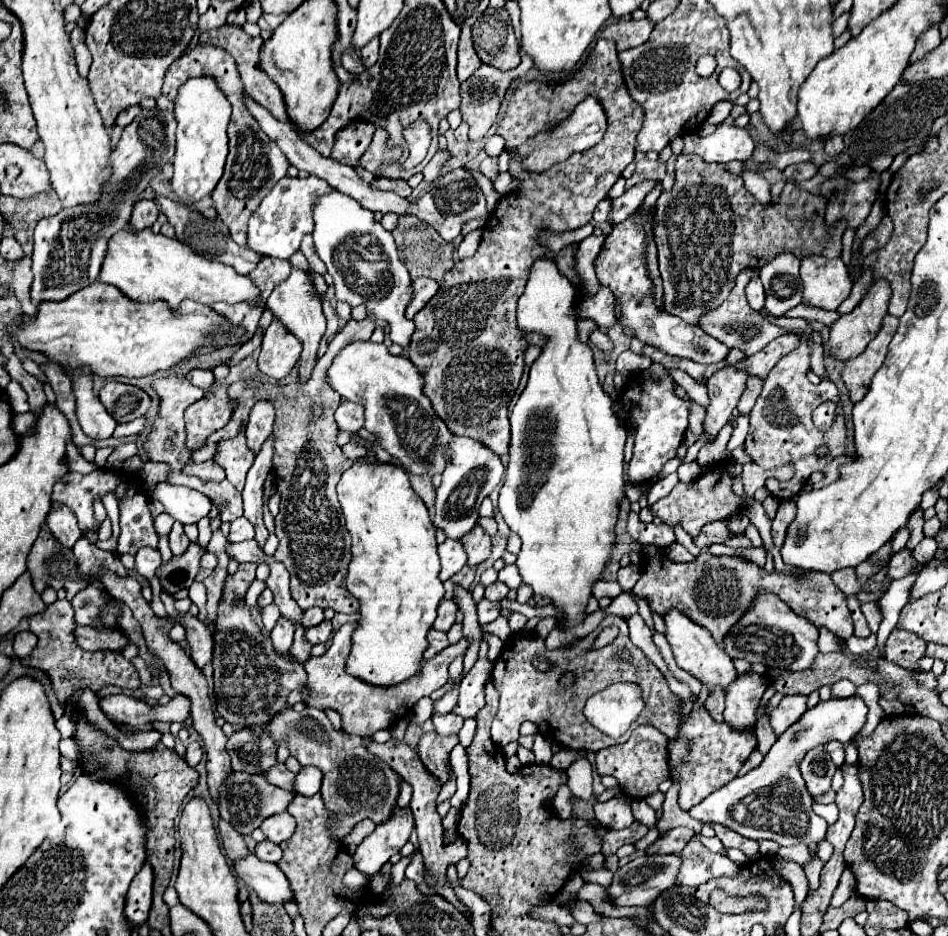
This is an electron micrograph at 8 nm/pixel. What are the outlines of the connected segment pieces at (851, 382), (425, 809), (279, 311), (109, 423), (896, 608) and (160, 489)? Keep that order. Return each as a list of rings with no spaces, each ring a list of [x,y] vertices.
[[[887,313],[883,317],[883,325],[881,325],[879,333],[867,345],[867,349],[857,359],[851,359],[845,363],[841,377],[847,385],[851,403],[859,403],[867,395],[871,379],[887,355],[887,345],[891,343],[891,339],[897,331],[897,325],[899,325],[899,317],[893,317]]]
[[[401,775],[401,777],[413,787],[411,811],[415,817],[415,831],[419,835],[419,851],[423,853],[425,865],[429,867],[429,871],[437,877],[439,883],[443,883],[449,865],[457,865],[461,859],[467,857],[467,844],[461,837],[458,837],[448,846],[443,847],[443,825],[441,825],[441,817],[439,817],[437,807],[435,807],[435,801],[439,795],[439,789],[437,789],[439,785],[435,783],[437,779],[433,777],[433,781],[431,781],[431,775]]]
[[[291,267],[291,273],[287,277],[287,281],[281,281],[275,289],[273,295],[267,299],[267,307],[271,311],[275,311],[275,315],[279,319],[283,319],[283,323],[289,327],[291,333],[295,333],[295,337],[303,343],[303,353],[301,353],[301,367],[299,367],[299,377],[301,383],[305,383],[317,363],[315,355],[319,349],[319,343],[325,335],[325,315],[321,311],[321,301],[315,295],[313,283],[309,283],[307,279],[307,271],[301,271],[297,267]]]
[[[73,371],[73,393],[77,395],[77,417],[83,433],[91,439],[107,439],[115,429],[115,419],[105,411],[101,401],[93,393],[91,373]]]
[[[919,563],[917,569],[911,573],[911,575],[893,581],[893,583],[889,585],[889,589],[885,591],[885,595],[879,599],[879,607],[881,607],[881,613],[883,613],[883,623],[881,623],[879,631],[877,631],[877,645],[879,645],[881,653],[883,653],[883,645],[885,645],[887,637],[889,637],[889,633],[895,629],[895,625],[897,625],[897,621],[899,621],[901,609],[903,609],[905,603],[907,603],[909,589],[913,587],[919,571],[925,565],[926,564]]]
[[[157,483],[153,497],[163,503],[165,513],[183,525],[193,525],[211,511],[211,499],[189,487]]]

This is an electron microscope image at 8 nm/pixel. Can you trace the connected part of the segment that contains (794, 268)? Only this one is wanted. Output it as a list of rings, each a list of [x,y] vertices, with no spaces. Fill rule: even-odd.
[[[783,251],[759,269],[759,277],[767,295],[765,309],[771,315],[783,315],[801,303],[803,285],[799,279],[799,267],[801,259],[791,251]]]

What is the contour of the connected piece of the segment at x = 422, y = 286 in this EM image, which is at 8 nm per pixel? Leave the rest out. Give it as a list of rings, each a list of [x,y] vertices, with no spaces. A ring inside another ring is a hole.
[[[419,277],[419,279],[411,281],[411,287],[413,287],[411,303],[409,303],[407,309],[405,309],[407,319],[413,319],[415,313],[421,311],[421,309],[427,305],[427,301],[429,301],[429,299],[437,293],[437,289],[439,289],[439,285],[437,285],[433,279],[429,279],[429,277]]]

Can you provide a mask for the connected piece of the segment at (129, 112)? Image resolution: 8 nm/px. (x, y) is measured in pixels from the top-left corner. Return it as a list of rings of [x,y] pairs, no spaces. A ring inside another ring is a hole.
[[[134,105],[123,111],[117,118],[116,124],[121,127],[126,127],[139,115],[142,108],[139,105]]]

